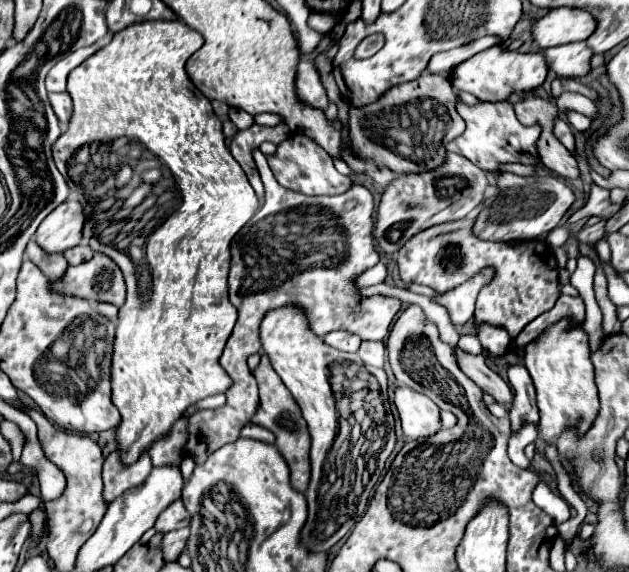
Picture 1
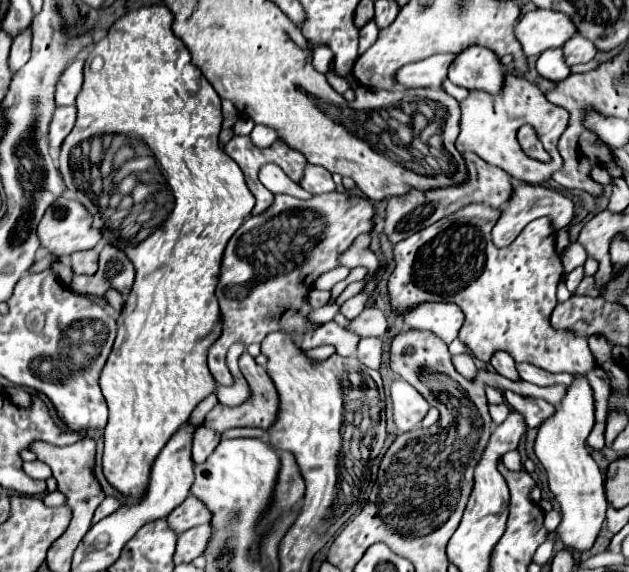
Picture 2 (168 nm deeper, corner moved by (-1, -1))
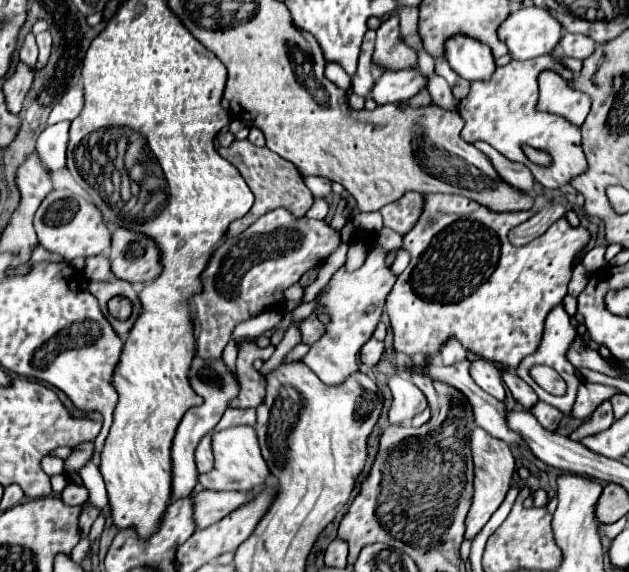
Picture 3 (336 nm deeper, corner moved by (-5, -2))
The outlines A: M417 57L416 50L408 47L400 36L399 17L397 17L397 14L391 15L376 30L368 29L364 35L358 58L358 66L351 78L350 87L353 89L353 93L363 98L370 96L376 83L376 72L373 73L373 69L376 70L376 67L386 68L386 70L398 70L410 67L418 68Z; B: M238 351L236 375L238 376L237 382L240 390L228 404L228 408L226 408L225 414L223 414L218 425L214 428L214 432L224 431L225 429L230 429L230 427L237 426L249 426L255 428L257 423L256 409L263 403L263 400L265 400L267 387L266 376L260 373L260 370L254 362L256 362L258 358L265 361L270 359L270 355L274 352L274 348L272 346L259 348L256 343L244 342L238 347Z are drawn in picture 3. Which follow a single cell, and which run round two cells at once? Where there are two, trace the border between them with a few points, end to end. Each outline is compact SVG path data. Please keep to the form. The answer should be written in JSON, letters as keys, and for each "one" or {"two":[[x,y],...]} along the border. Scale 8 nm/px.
{"A":{"two":[[376,30],[372,55],[375,67]]},"B":{"two":[[228,408],[252,407],[255,409]]}}

